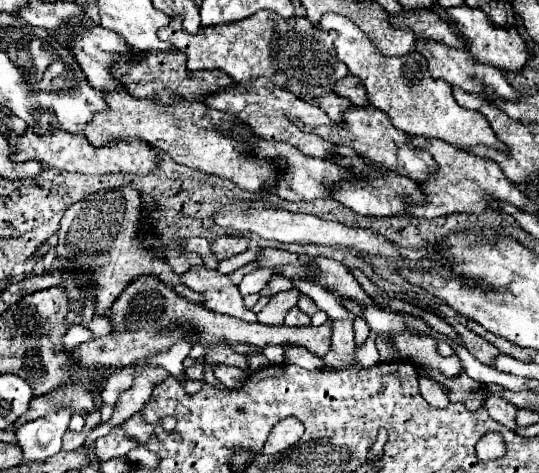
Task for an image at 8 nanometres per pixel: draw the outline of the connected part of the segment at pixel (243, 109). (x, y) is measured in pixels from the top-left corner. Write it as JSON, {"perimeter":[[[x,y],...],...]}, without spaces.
{"perimeter":[[[250,80],[248,84],[236,84],[232,88],[226,88],[224,92],[216,94],[216,96],[210,96],[206,100],[206,104],[214,110],[222,110],[230,116],[236,118],[236,122],[240,124],[248,124],[258,136],[266,138],[266,140],[278,140],[278,142],[288,142],[292,144],[296,150],[304,152],[306,156],[312,156],[312,158],[322,158],[322,160],[332,160],[332,144],[322,140],[320,136],[316,134],[308,134],[308,132],[302,132],[296,124],[294,124],[294,118],[298,118],[304,126],[338,126],[336,122],[332,122],[326,112],[322,112],[320,108],[292,96],[288,90],[282,90],[278,86],[274,86],[270,80]]]}

